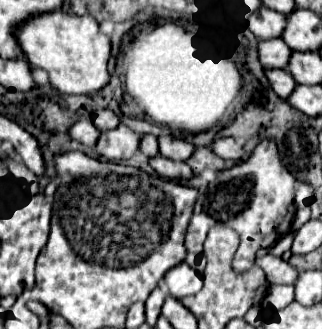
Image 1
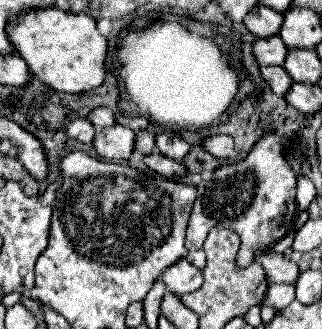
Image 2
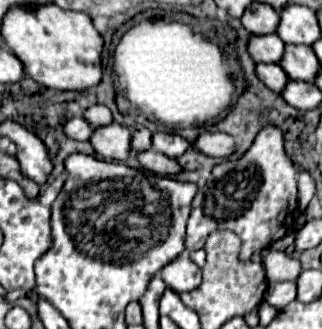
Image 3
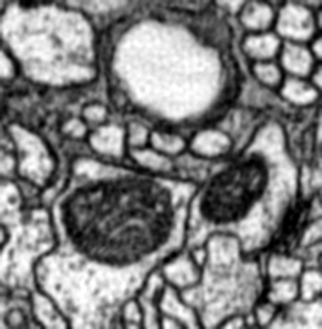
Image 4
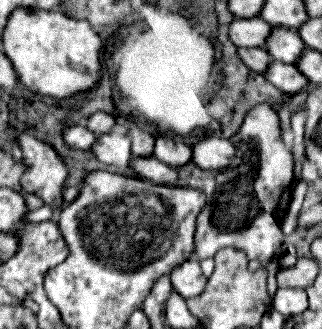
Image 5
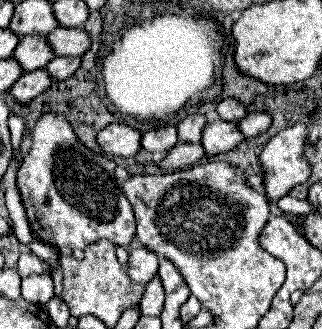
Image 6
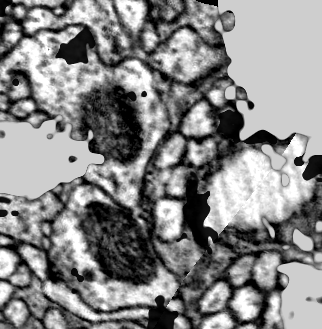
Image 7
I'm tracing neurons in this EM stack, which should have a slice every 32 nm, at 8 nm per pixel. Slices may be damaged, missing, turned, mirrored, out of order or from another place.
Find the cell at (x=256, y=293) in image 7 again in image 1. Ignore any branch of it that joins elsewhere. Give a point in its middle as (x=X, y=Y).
(x=306, y=68)

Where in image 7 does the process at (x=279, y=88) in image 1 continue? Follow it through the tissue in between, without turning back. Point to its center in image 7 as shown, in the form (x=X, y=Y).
(x=239, y=273)

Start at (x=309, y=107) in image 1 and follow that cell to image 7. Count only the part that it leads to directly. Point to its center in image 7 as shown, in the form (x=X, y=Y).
(x=216, y=298)

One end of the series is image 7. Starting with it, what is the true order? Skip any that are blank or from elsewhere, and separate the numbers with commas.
7, 6, 5, 4, 3, 2, 1

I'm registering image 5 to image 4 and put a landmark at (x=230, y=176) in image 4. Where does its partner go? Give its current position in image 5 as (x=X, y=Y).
(x=238, y=187)

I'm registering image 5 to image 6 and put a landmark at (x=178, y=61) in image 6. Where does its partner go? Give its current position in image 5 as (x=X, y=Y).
(x=151, y=72)

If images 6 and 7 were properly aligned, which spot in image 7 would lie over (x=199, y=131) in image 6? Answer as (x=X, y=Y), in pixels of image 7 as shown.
(x=196, y=147)

